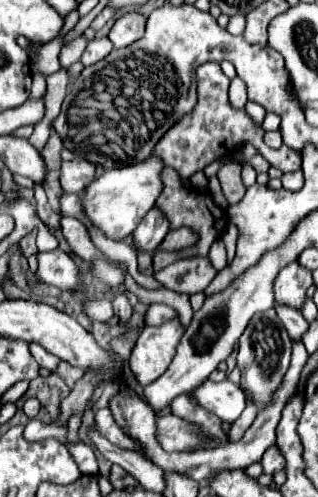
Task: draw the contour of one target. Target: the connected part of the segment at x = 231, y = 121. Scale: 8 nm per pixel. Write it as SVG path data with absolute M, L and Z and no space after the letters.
M205 62L195 70L197 76L197 104L195 108L181 116L157 142L155 156L163 158L165 166L175 168L183 178L189 178L193 172L203 170L207 164L215 162L217 158L227 158L235 154L241 144L253 144L259 154L281 172L295 172L301 168L301 154L295 154L295 150L287 148L285 144L279 150L273 150L265 146L261 140L261 128L251 120L251 116L245 110L237 110L229 104L229 78L221 72L217 62Z

